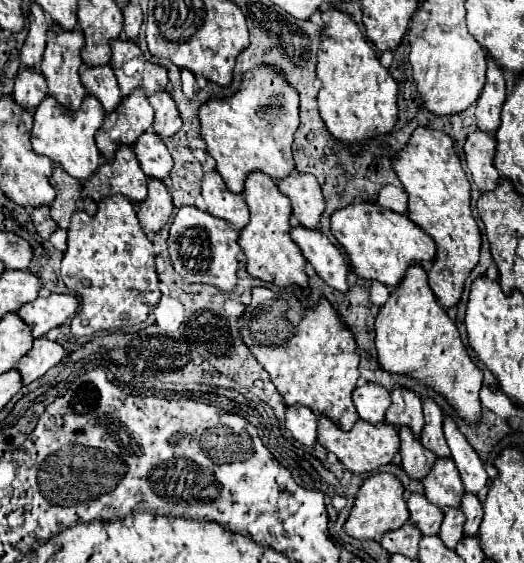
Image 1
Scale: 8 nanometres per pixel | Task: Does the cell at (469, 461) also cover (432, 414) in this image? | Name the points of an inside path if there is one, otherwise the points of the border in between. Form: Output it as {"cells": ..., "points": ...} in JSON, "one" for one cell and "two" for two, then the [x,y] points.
{"cells":"two","points":[[444,415],[443,432],[449,447],[450,455]]}

